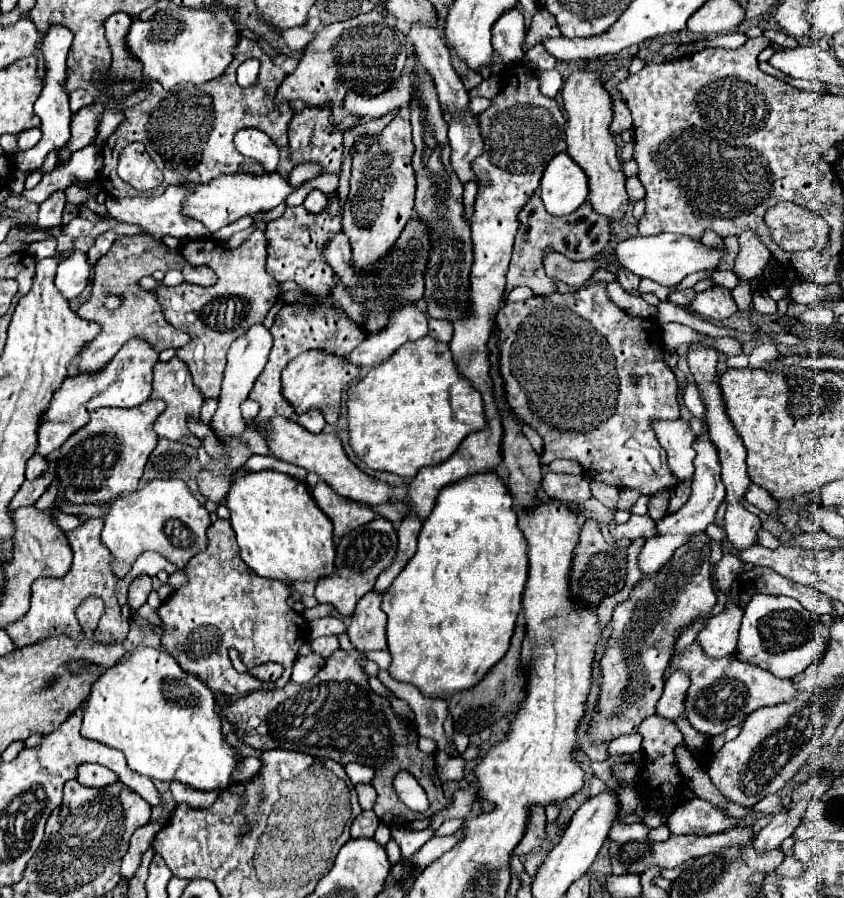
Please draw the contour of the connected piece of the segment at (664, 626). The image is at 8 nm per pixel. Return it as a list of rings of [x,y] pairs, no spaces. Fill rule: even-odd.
[[[692,540],[690,544],[680,546],[670,562],[654,576],[644,582],[640,582],[630,598],[622,602],[614,614],[612,614],[612,636],[606,646],[606,654],[600,660],[602,670],[602,684],[600,684],[600,712],[594,716],[594,722],[590,726],[590,736],[594,742],[610,742],[616,736],[622,734],[634,734],[638,732],[638,726],[642,720],[656,710],[656,702],[662,694],[664,682],[664,670],[668,666],[668,660],[672,656],[672,646],[680,634],[680,628],[686,626],[692,618],[696,618],[700,612],[710,612],[716,604],[716,594],[710,584],[710,546],[700,540]]]

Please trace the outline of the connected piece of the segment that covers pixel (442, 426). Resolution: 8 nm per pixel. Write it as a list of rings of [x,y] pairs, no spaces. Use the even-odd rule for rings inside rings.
[[[432,336],[406,342],[400,350],[396,350],[396,354],[392,354],[390,360],[372,368],[360,382],[350,386],[346,404],[350,444],[358,458],[374,470],[386,470],[408,478],[414,478],[424,466],[434,466],[450,458],[468,434],[480,432],[484,424],[488,424],[482,394],[458,372],[448,344],[438,342]]]

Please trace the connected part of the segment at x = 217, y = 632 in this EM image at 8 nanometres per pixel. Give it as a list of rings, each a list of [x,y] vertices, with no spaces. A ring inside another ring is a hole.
[[[216,520],[210,528],[208,528],[208,538],[210,538],[210,546],[194,556],[188,566],[184,568],[186,576],[188,576],[188,584],[178,588],[166,602],[162,602],[162,606],[158,608],[158,616],[162,620],[162,646],[164,650],[186,670],[196,674],[208,688],[212,690],[220,690],[224,694],[246,694],[252,690],[262,690],[262,688],[282,688],[292,674],[292,666],[294,660],[298,656],[300,646],[310,638],[310,630],[308,630],[308,622],[304,620],[302,614],[294,612],[286,600],[288,600],[288,588],[284,582],[280,580],[268,580],[268,578],[260,578],[256,574],[252,574],[252,570],[248,570],[248,566],[244,564],[244,560],[240,558],[238,552],[238,544],[236,544],[236,536],[234,530],[230,526],[228,520]],[[228,648],[236,648],[242,662],[250,668],[250,666],[258,666],[262,662],[280,662],[284,666],[284,674],[276,680],[276,682],[262,682],[258,678],[254,678],[248,672],[239,673],[232,668],[232,664],[228,662]]]

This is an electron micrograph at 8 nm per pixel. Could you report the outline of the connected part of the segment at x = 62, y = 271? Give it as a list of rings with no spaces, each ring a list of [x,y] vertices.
[[[76,250],[70,260],[58,266],[54,282],[56,282],[56,288],[62,292],[62,296],[70,300],[70,298],[76,298],[86,288],[88,276],[90,276],[90,264],[86,262],[86,254]]]

